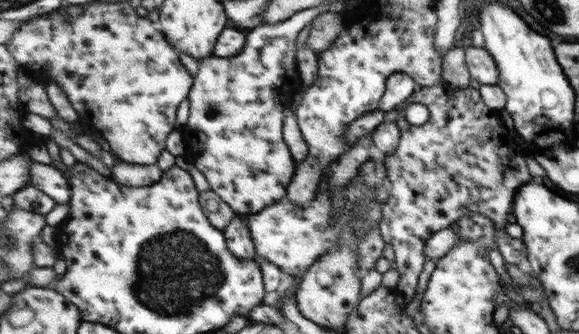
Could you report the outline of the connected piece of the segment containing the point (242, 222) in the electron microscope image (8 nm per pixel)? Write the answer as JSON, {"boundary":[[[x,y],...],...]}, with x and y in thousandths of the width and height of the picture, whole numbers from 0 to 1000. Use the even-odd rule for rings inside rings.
{"boundary":[[[409,641],[387,692],[394,743],[408,772],[432,778],[447,772],[435,713],[434,683],[423,656],[423,644]]]}

